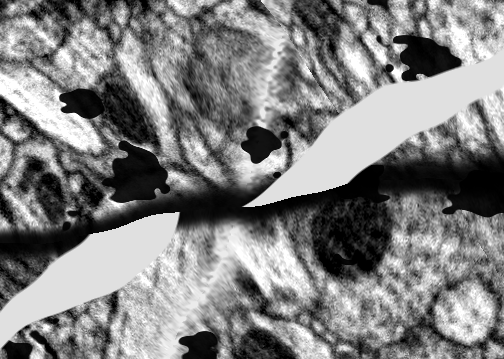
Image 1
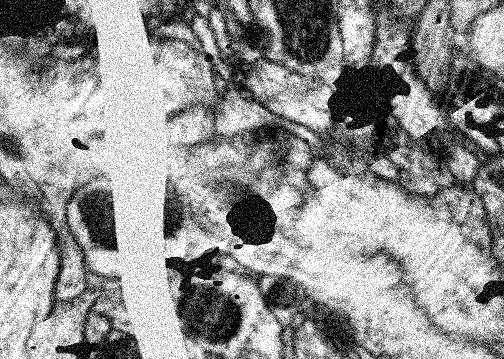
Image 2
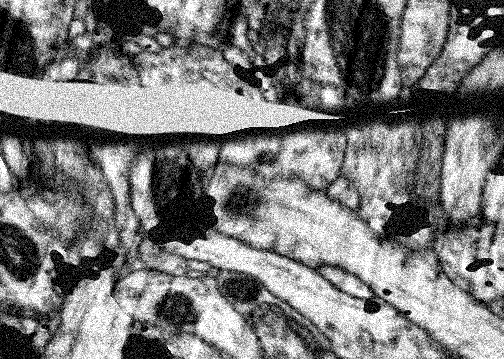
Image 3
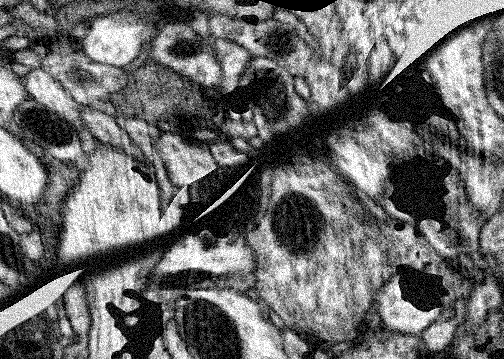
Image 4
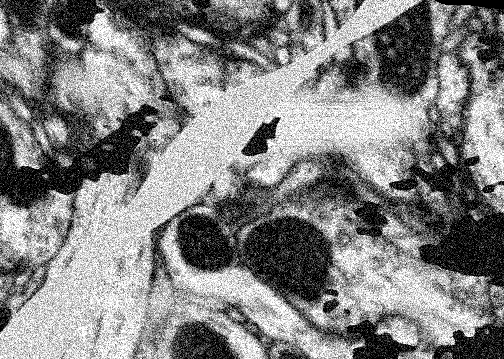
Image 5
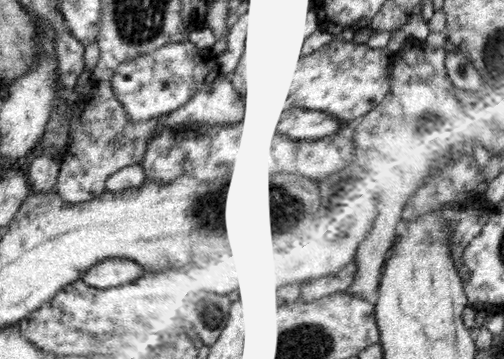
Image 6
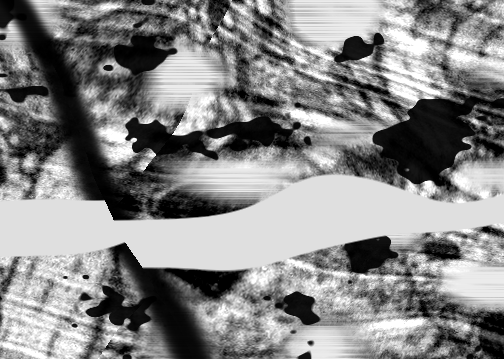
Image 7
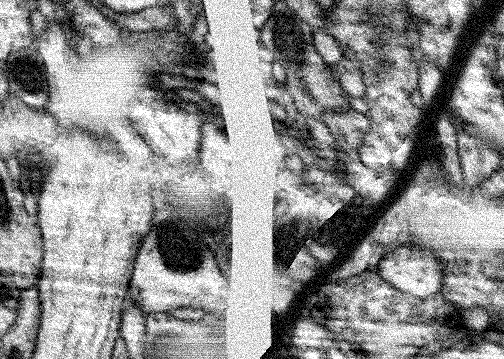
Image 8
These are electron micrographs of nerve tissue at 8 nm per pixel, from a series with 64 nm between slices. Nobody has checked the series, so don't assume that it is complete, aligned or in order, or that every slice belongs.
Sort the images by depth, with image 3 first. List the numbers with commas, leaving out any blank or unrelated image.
3, 6, 2, 5, 7, 8, 1, 4

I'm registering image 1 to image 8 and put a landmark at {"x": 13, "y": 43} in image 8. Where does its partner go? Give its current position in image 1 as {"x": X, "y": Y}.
{"x": 100, "y": 70}

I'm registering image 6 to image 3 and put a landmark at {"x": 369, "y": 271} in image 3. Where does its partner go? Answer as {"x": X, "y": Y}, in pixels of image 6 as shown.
{"x": 85, "y": 251}

